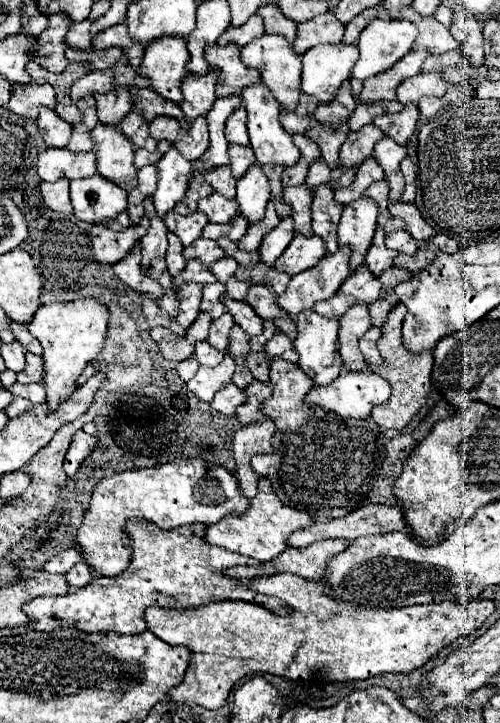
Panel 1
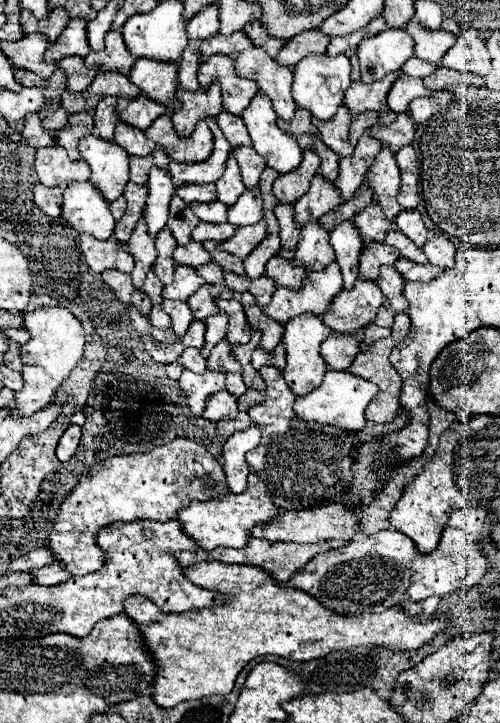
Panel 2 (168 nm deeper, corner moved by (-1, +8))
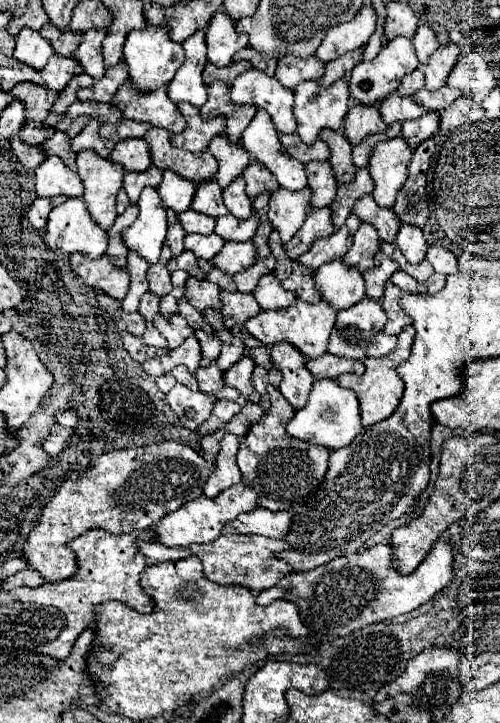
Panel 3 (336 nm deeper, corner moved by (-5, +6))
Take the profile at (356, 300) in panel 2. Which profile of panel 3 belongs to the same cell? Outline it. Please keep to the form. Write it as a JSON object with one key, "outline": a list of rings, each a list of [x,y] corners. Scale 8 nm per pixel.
{"outline":[[[364,297],[356,305],[338,311],[336,325],[328,341],[328,353],[350,359],[364,359],[368,341],[382,331],[386,313],[380,301]]]}

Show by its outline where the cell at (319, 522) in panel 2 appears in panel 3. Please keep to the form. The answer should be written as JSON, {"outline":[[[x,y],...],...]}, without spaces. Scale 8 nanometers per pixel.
{"outline":[[[256,509],[250,513],[242,513],[236,521],[224,527],[224,533],[242,533],[242,535],[264,535],[272,539],[284,539],[292,525],[294,513],[290,511],[268,511]]]}

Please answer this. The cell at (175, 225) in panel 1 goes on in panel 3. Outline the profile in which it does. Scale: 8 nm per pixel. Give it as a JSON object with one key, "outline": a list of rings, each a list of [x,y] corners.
{"outline":[[[168,211],[168,235],[166,235],[166,243],[170,245],[172,255],[180,255],[184,251],[184,237],[186,237],[186,231],[180,225],[178,215],[172,213],[172,211]]]}

